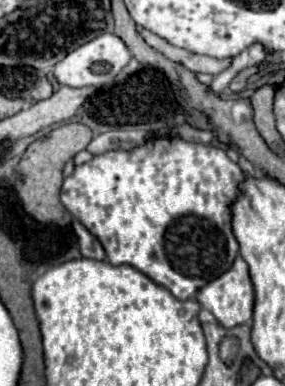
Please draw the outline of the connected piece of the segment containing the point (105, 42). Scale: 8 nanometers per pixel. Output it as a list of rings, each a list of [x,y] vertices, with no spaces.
[[[105,32],[105,34],[89,40],[87,44],[75,48],[73,52],[69,52],[61,62],[57,62],[53,74],[59,80],[59,84],[63,84],[63,86],[75,86],[75,88],[103,86],[103,84],[111,82],[129,60],[131,60],[131,54],[129,54],[125,42],[119,36]]]

